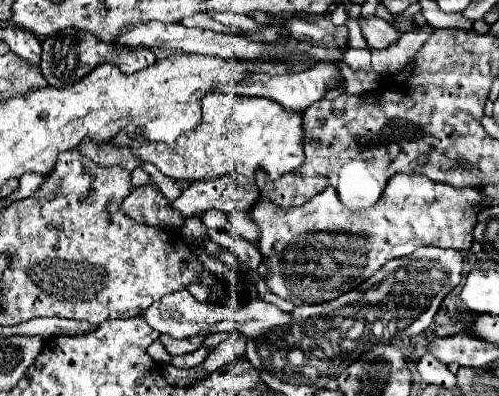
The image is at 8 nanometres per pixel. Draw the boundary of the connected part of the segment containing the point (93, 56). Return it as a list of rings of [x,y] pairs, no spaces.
[[[67,28],[65,32],[53,34],[51,38],[47,38],[43,42],[43,56],[41,56],[41,72],[45,76],[45,80],[49,82],[49,86],[55,88],[65,88],[75,84],[77,80],[81,80],[83,76],[87,76],[95,66],[99,66],[101,62],[113,62],[115,66],[119,66],[119,70],[123,74],[133,74],[137,70],[147,68],[149,64],[155,62],[155,56],[151,50],[139,50],[139,52],[127,52],[127,50],[115,50],[113,44],[105,44],[101,40],[97,40],[95,36],[87,34],[87,32],[79,32],[75,28]]]

